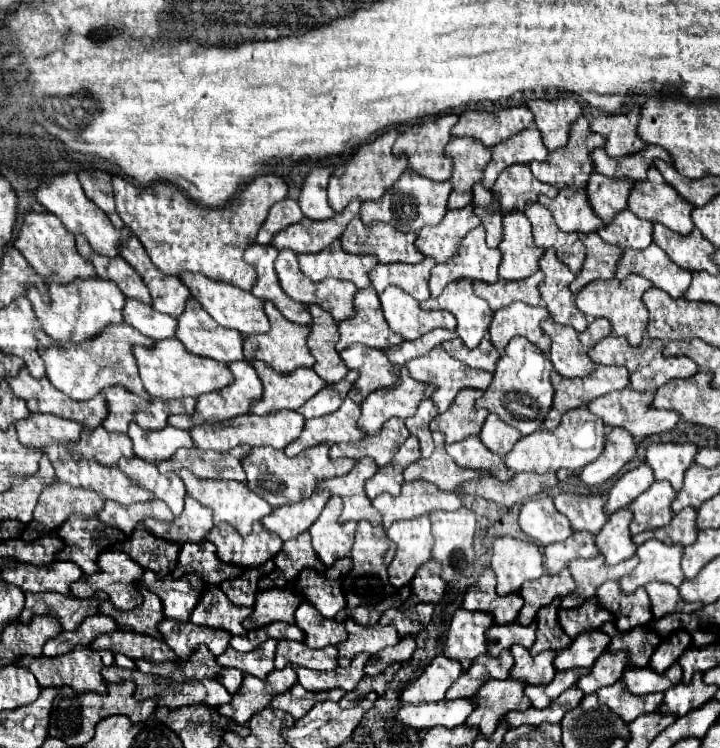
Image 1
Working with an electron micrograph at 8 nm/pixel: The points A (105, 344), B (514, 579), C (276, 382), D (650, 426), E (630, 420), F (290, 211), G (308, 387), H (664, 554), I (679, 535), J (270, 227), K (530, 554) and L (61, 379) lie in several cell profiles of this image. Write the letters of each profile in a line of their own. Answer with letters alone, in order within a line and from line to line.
A L
B K
C G
D E
F J
H
I

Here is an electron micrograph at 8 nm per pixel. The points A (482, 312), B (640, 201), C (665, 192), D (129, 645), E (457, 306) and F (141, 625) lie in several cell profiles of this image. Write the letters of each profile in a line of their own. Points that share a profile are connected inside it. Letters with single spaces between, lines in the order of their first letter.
A E
B C
D
F

